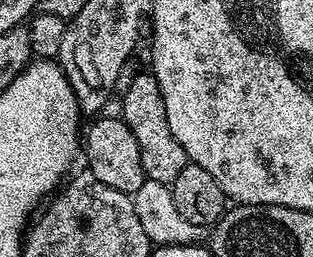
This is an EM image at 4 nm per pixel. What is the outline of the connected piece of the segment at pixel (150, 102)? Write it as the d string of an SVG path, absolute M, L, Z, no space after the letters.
M151 72L140 73L129 83L128 90L124 93L124 101L122 100L122 119L130 127L130 131L134 131L134 140L138 142L138 155L142 155L145 178L171 186L172 181L178 179L178 171L182 171L182 167L190 162L182 143L178 143L178 139L174 139L174 131L170 131L162 91Z

